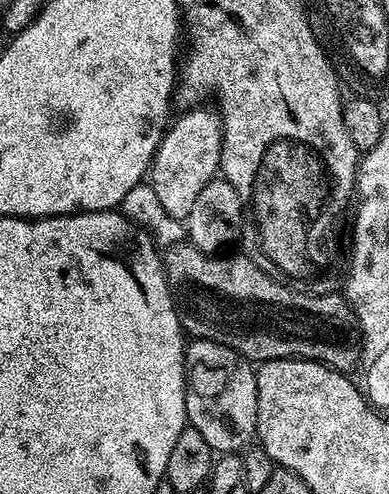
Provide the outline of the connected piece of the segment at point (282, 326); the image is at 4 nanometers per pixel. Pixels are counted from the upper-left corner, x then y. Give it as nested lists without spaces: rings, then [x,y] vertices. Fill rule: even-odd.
[[[190,241],[170,248],[165,255],[167,283],[179,310],[179,323],[188,336],[212,339],[231,347],[248,361],[268,359],[314,359],[336,371],[350,372],[350,367],[361,363],[361,332],[353,308],[342,294],[312,295],[295,291],[269,277],[246,254],[208,253],[197,249]]]

